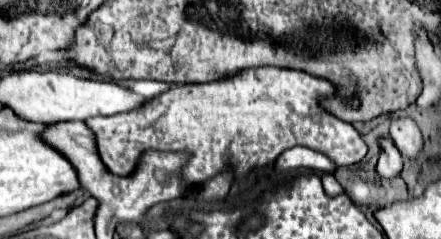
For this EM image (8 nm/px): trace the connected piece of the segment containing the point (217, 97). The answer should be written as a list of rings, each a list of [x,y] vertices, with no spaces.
[[[245,68],[235,74],[229,74],[227,78],[217,78],[213,82],[191,82],[191,84],[177,84],[175,88],[147,100],[143,106],[113,114],[109,118],[87,118],[87,128],[95,134],[97,152],[101,162],[117,176],[129,176],[135,166],[141,152],[147,148],[155,150],[175,150],[175,152],[189,152],[191,160],[183,170],[183,176],[191,184],[203,184],[209,178],[213,178],[217,172],[233,168],[235,180],[243,180],[249,172],[249,168],[269,164],[277,160],[277,156],[283,152],[283,148],[293,146],[307,146],[313,150],[323,152],[329,156],[337,166],[349,166],[359,162],[367,154],[367,144],[361,140],[359,132],[335,118],[333,114],[325,112],[321,108],[321,100],[335,94],[335,88],[331,82],[311,78],[309,74],[301,70],[283,70],[283,68]]]

